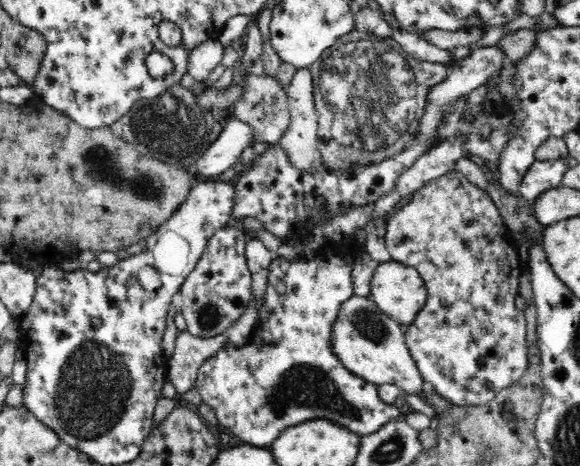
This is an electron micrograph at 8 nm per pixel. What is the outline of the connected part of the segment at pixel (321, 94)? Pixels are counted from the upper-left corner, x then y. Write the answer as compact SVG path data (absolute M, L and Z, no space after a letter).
M355 28L350 33L341 35L335 44L322 54L322 59L312 65L311 75L318 81L313 85L313 98L318 114L318 147L324 168L328 171L352 173L354 170L364 170L387 161L404 147L410 147L414 143L420 121L426 111L429 93L434 86L446 79L448 73L442 63L414 59L393 37L380 37Z

